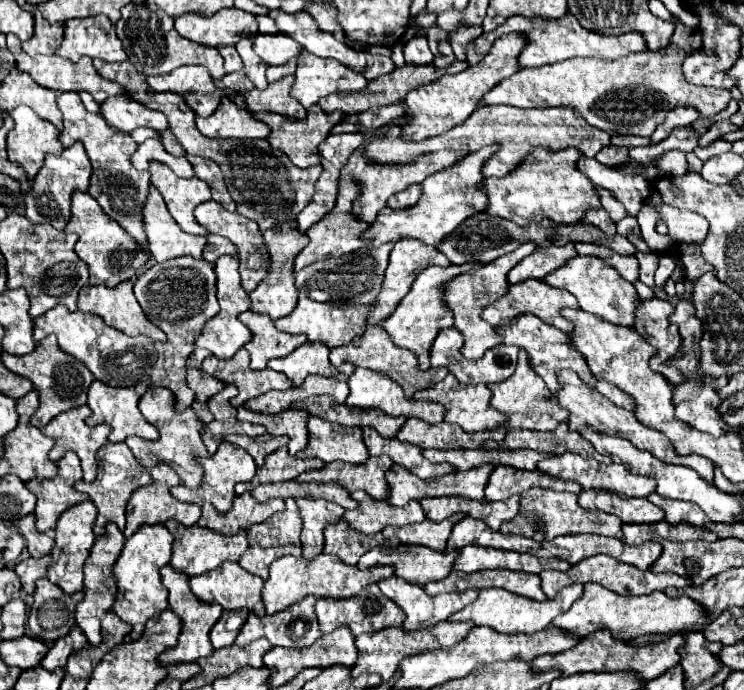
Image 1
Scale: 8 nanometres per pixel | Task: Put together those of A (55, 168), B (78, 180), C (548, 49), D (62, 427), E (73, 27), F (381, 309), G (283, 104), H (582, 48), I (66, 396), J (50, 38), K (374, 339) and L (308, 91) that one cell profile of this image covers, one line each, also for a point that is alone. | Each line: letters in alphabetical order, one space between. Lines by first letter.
A B
C H
D
E
F
G
I
J
K
L

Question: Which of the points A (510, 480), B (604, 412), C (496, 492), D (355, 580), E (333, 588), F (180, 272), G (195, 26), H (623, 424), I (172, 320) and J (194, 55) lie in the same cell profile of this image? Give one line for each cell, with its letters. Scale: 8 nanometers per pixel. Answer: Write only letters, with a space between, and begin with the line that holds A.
A C
B H
D E
F I
G
J

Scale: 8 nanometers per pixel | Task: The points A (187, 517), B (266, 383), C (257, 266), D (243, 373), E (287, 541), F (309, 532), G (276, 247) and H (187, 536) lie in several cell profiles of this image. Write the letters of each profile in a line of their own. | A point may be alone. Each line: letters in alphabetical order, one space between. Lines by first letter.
A
B D
C
E
F
G
H

